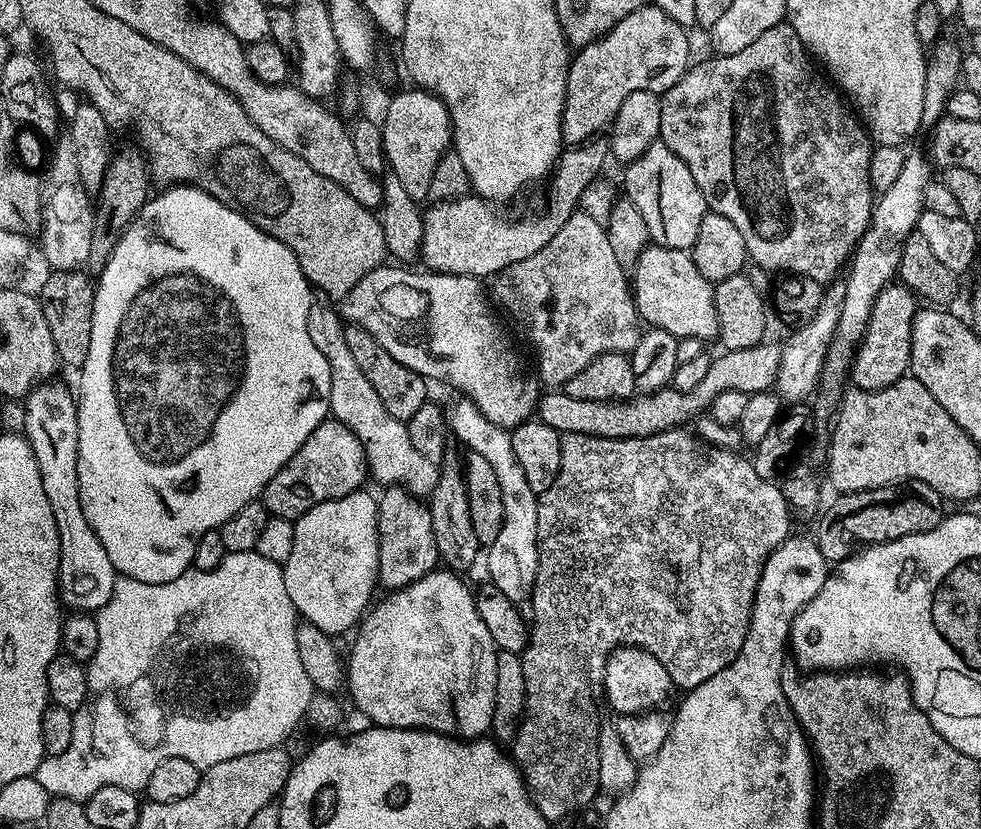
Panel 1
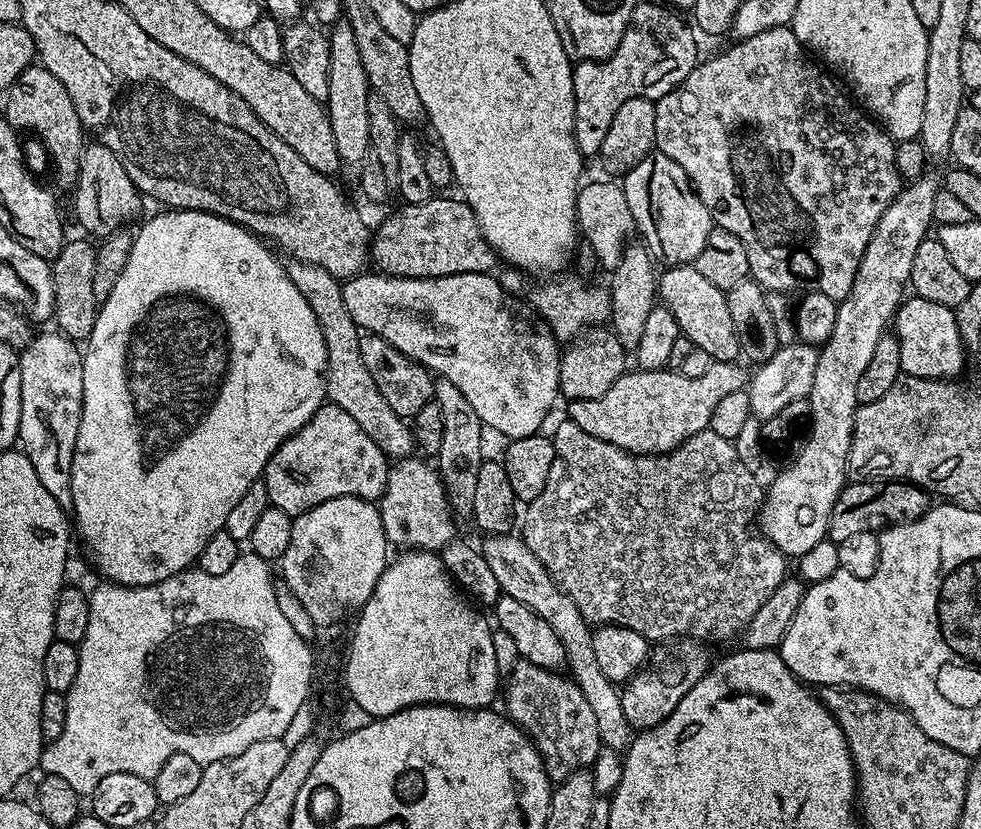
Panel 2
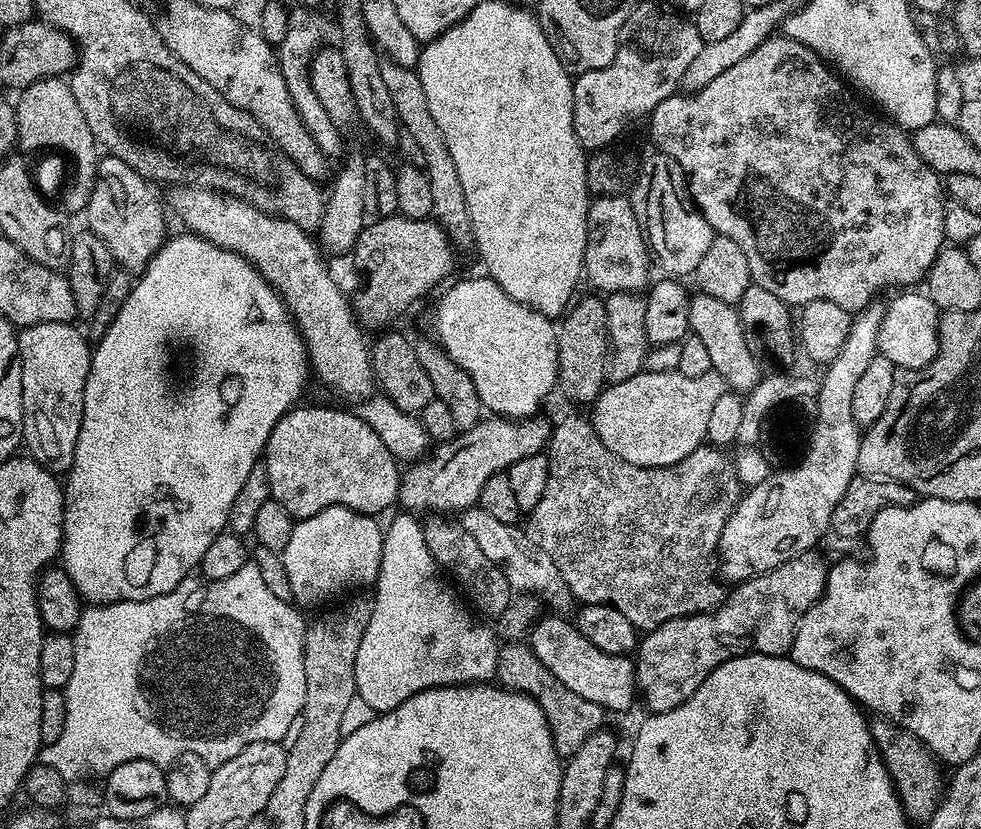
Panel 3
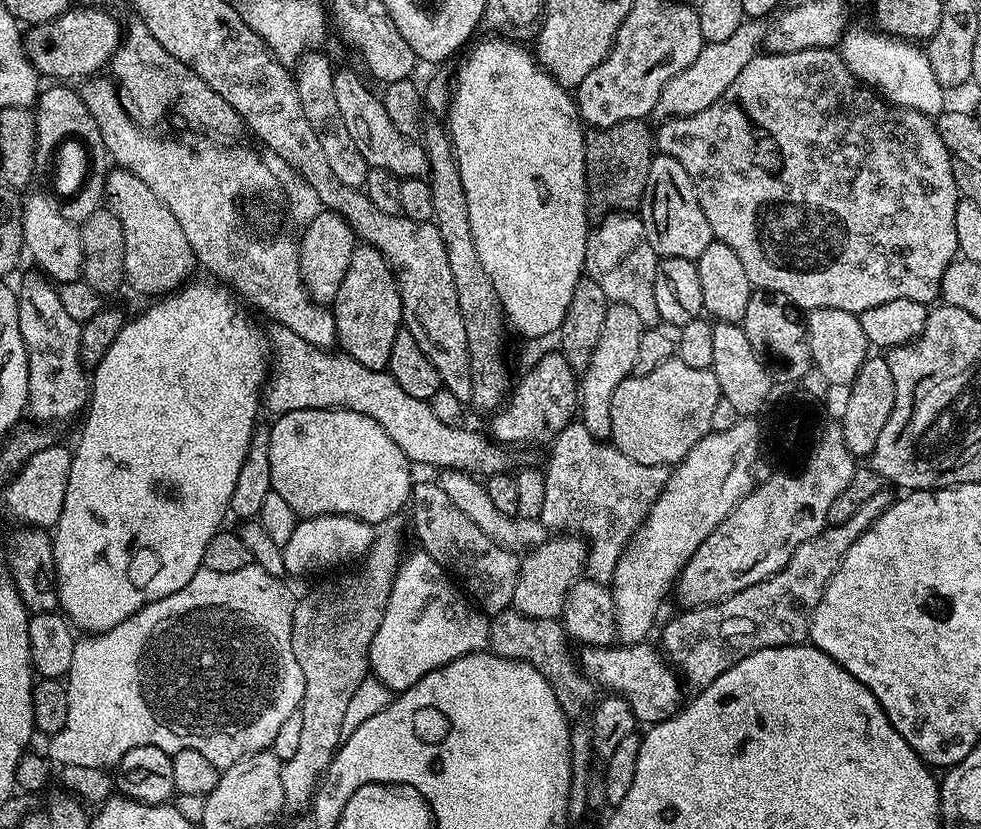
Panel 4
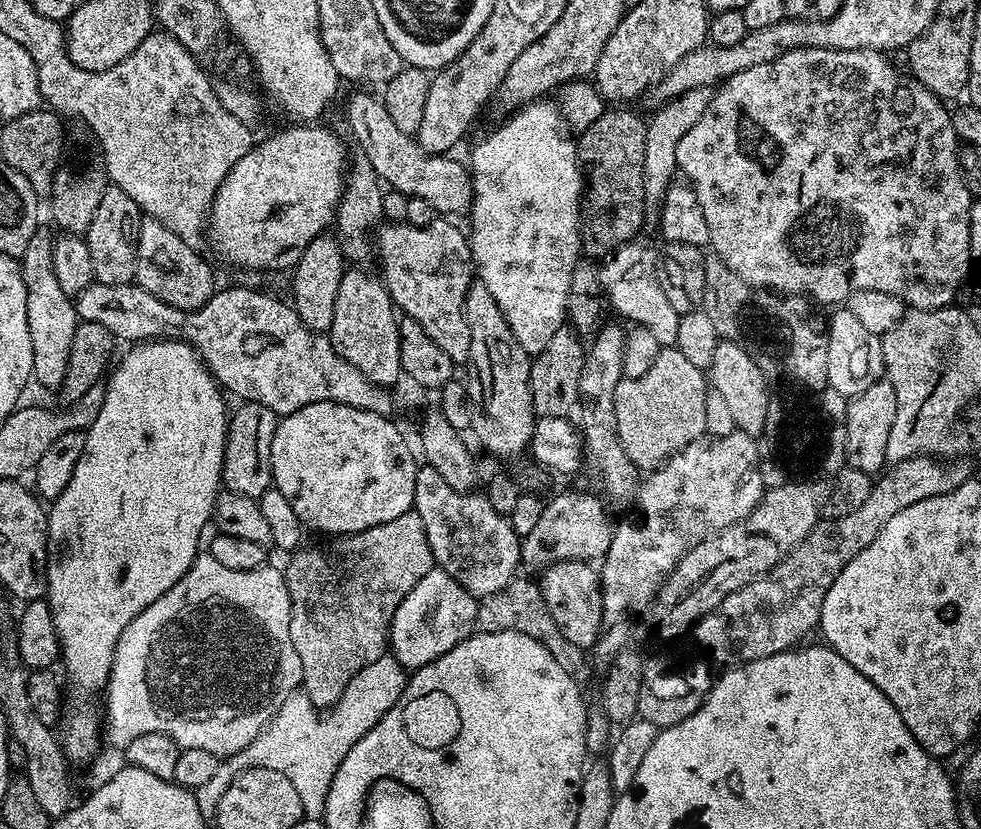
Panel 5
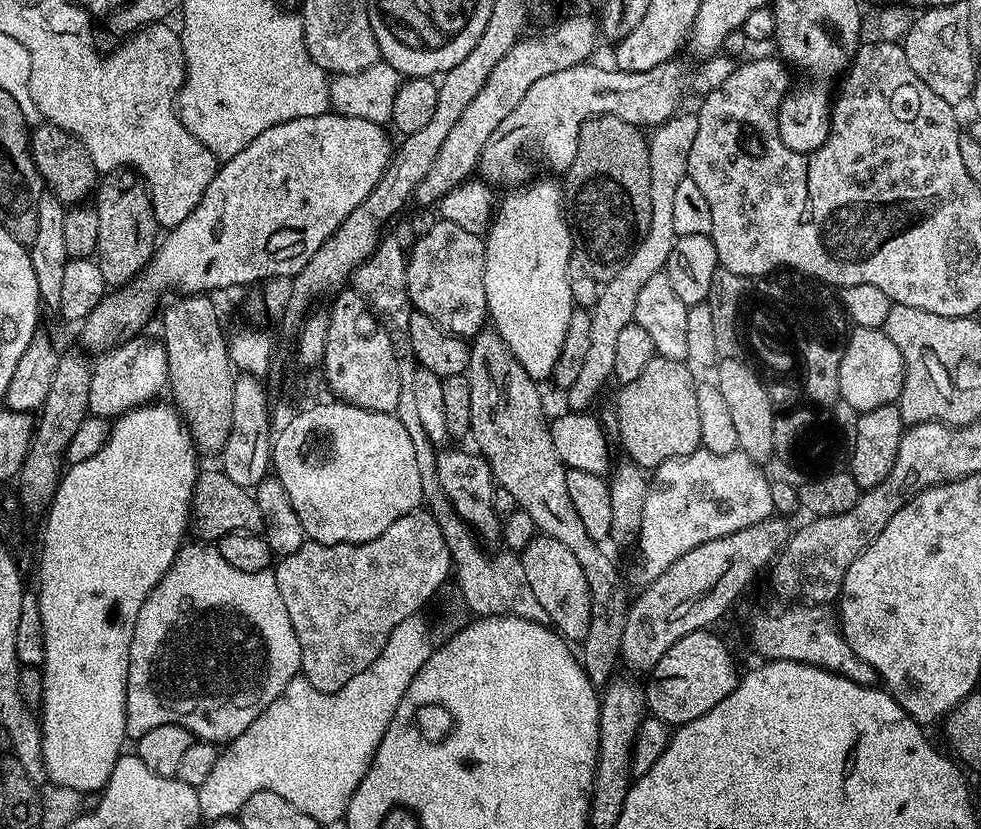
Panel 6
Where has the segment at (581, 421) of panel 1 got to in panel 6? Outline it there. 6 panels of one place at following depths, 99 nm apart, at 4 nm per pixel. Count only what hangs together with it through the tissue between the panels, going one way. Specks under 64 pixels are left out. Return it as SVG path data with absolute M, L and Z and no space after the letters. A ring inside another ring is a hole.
M656 355L649 364L642 369L642 374L634 378L634 382L623 385L616 396L615 431L620 432L620 444L625 448L627 459L633 464L639 464L645 470L654 470L662 462L670 458L688 456L701 447L698 420L698 405L695 397L697 381L692 380L693 369L683 360L671 360Z

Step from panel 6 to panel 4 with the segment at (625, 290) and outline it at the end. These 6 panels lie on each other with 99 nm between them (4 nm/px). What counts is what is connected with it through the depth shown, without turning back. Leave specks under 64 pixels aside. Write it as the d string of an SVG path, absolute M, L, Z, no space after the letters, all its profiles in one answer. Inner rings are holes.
M748 18L738 30L734 30L731 38L726 38L723 42L708 43L698 57L680 74L676 74L670 81L666 82L659 92L658 102L652 108L651 117L663 122L674 117L686 117L692 113L700 113L708 109L726 92L726 86L742 74L742 69L746 62L750 62L761 51L766 24L760 18Z

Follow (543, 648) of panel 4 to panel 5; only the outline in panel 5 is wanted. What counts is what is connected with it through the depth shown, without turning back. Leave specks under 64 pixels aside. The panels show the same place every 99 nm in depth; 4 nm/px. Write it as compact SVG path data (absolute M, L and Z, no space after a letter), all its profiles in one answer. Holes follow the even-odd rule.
M522 576L517 577L510 581L503 593L493 594L483 599L478 605L476 625L479 631L486 633L514 630L516 633L529 634L546 646L562 670L572 675L579 673L578 670L584 664L585 651L563 637L562 630L558 630L557 622L546 606L539 583L533 579L530 581Z

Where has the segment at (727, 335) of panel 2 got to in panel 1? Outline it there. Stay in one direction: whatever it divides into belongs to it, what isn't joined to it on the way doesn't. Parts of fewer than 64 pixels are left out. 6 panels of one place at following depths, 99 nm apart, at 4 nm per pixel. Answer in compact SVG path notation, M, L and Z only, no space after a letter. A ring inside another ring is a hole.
M649 243L644 253L636 259L635 268L631 269L630 287L636 315L645 325L661 328L678 338L689 336L711 342L719 337L718 310L714 310L714 286L702 278L702 274L698 274L698 266L694 266L687 251Z

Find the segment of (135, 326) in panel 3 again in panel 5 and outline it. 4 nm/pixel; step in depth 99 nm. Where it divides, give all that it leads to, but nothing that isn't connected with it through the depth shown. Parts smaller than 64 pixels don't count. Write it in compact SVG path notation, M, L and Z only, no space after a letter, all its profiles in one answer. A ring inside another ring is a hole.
M157 338L147 342L136 342L132 348L115 365L114 371L107 377L105 400L98 411L98 416L87 428L84 437L84 449L78 458L78 466L74 466L70 482L66 482L66 490L51 501L48 508L48 594L47 602L54 614L54 626L58 630L60 647L62 649L62 668L72 679L76 688L84 692L103 689L108 682L108 675L114 662L114 654L118 646L118 638L122 638L122 630L150 606L150 602L158 602L174 582L190 570L194 558L201 551L200 535L204 527L210 524L216 511L216 498L222 491L224 474L224 451L228 437L228 421L230 408L224 405L225 393L216 382L215 376L208 371L207 364L200 359L200 353L191 344L179 338Z

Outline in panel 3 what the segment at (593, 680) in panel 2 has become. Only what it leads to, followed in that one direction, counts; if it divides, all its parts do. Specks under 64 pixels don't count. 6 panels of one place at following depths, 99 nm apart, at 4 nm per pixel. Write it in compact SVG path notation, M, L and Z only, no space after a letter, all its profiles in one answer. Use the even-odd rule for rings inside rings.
M479 506L466 508L459 513L458 523L464 527L466 534L470 534L470 538L474 538L474 542L478 542L478 547L486 554L486 558L501 568L502 574L506 576L513 590L539 598L547 607L548 604L552 607L549 609L553 613L568 614L568 611L569 613L573 611L574 597L566 586L558 566L552 561L550 554L546 554L546 550L530 542L528 533L523 527L498 522L498 518L486 514L486 510L482 510Z

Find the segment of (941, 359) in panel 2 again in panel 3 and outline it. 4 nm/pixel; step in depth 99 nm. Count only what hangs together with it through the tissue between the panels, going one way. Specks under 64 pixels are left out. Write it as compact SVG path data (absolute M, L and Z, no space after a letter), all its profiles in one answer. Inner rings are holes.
M904 290L893 295L896 297L887 301L882 324L878 326L877 353L890 358L896 368L925 368L938 354L941 309L923 291L916 291L920 290Z

